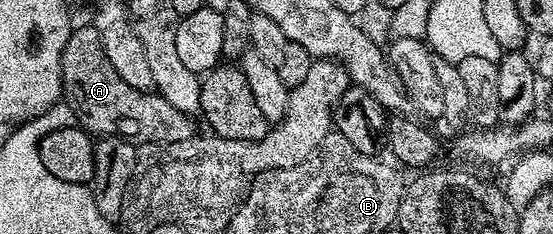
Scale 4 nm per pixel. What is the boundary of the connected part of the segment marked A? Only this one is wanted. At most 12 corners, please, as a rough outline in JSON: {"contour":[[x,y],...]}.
{"contour":[[91,24],[63,48],[61,88],[90,136],[182,142],[194,119],[131,88]]}

